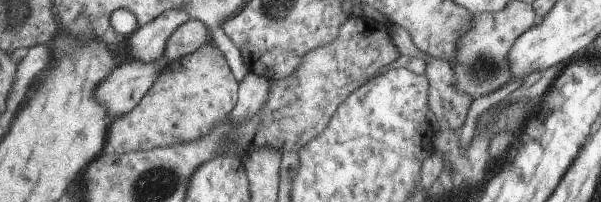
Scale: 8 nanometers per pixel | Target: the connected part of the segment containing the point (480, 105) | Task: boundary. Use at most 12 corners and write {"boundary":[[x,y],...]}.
{"boundary":[[509,80],[503,88],[469,104],[459,134],[461,148],[475,136],[475,122],[483,112],[503,102],[523,82]]}

